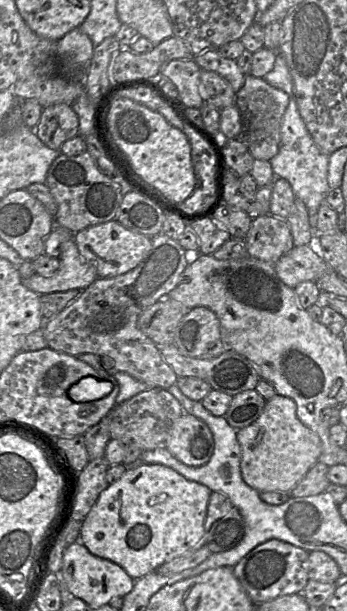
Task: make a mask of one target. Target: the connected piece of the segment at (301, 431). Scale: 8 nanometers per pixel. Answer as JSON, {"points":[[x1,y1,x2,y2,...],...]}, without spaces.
{"points":[[278,394,266,402,263,413,255,422,238,430,237,440,241,447,243,479,258,492,290,492,322,456,320,438,298,419,295,401]]}

